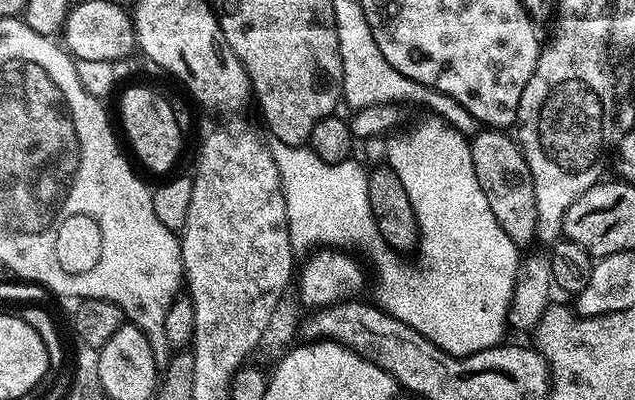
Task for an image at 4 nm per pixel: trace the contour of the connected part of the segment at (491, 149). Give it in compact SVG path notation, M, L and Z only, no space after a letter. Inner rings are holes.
M481 128L478 131L469 143L471 164L475 164L475 180L479 180L479 188L483 188L483 196L487 196L487 204L491 204L495 220L499 220L499 228L511 236L517 247L525 248L537 238L535 184L531 180L531 168L527 168L520 145L510 135L509 139L504 129Z

